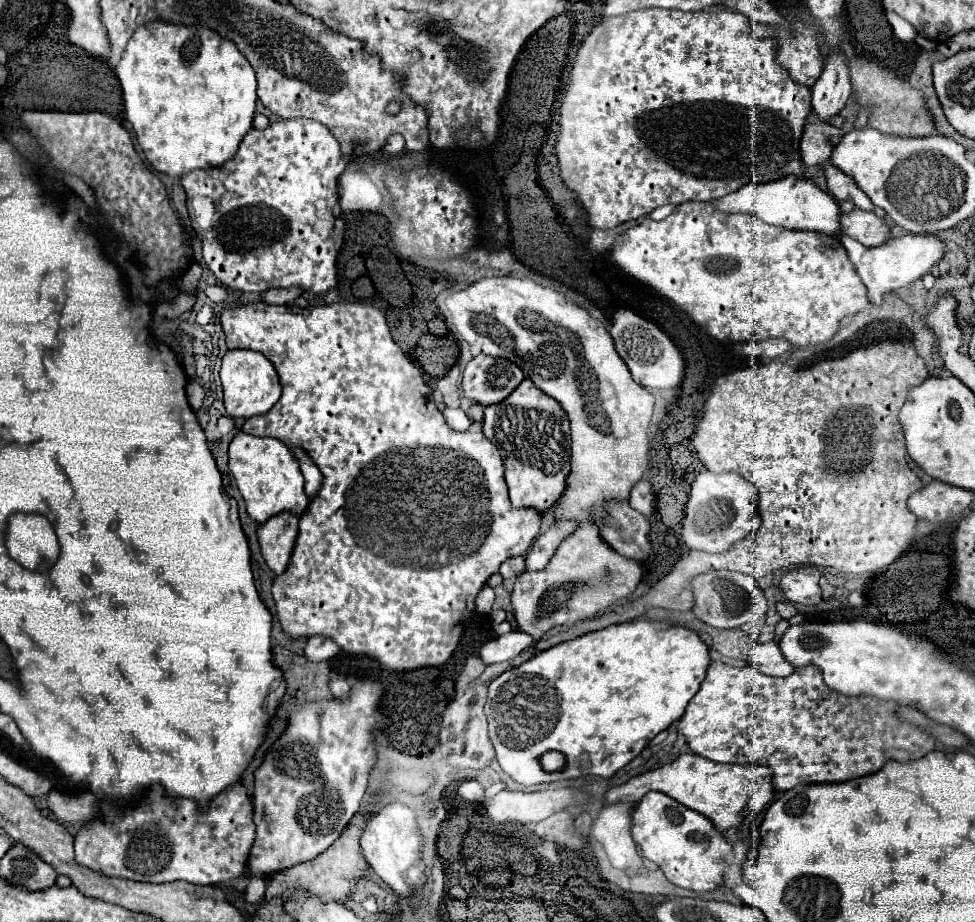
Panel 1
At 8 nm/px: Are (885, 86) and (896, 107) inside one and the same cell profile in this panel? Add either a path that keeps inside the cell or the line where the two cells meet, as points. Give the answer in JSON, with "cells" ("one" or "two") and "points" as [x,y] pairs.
{"cells":"one","points":[[892,97]]}

